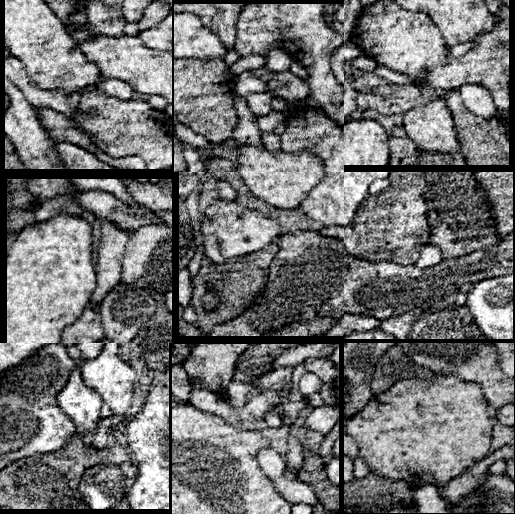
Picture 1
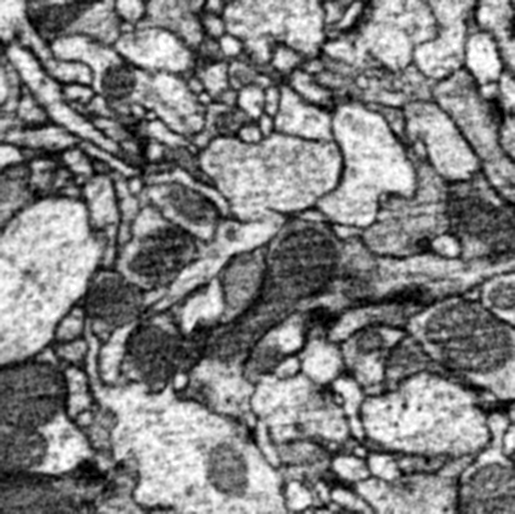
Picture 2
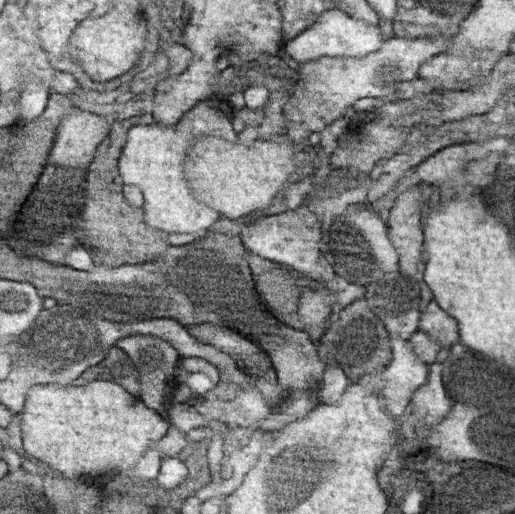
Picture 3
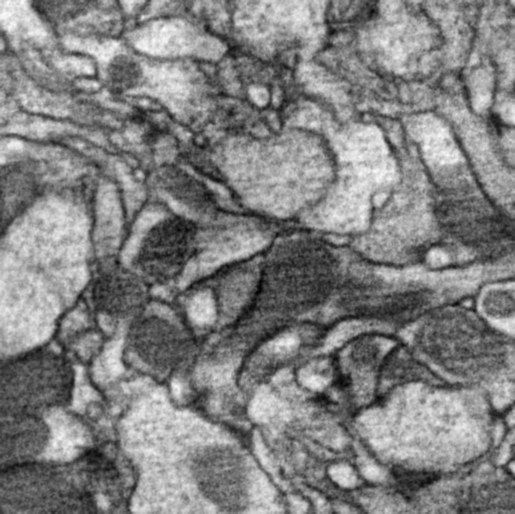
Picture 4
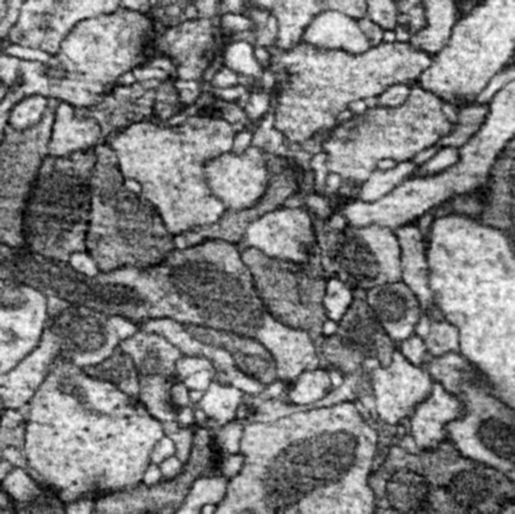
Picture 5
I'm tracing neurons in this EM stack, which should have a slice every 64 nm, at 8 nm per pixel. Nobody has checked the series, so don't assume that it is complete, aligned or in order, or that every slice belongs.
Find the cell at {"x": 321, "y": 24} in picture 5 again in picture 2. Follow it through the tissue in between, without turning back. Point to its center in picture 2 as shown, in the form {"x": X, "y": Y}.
{"x": 155, "y": 50}

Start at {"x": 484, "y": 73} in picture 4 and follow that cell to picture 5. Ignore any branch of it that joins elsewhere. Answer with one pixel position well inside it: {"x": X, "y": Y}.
{"x": 22, "y": 116}

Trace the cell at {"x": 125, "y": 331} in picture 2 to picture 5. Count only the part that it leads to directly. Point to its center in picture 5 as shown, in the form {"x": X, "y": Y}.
{"x": 397, "y": 390}

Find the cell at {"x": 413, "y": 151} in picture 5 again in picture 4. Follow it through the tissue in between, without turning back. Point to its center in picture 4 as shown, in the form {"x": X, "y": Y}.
{"x": 137, "y": 137}

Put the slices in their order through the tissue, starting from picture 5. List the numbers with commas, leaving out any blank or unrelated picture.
5, 1, 3, 4, 2

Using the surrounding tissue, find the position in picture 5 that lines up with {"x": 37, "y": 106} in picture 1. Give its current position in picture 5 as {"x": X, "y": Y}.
{"x": 481, "y": 109}

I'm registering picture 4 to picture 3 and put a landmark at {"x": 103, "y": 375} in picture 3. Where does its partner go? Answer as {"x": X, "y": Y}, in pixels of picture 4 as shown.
{"x": 411, "y": 375}

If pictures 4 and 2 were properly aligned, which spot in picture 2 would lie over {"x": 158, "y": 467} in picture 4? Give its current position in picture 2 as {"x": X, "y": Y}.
{"x": 163, "y": 458}

